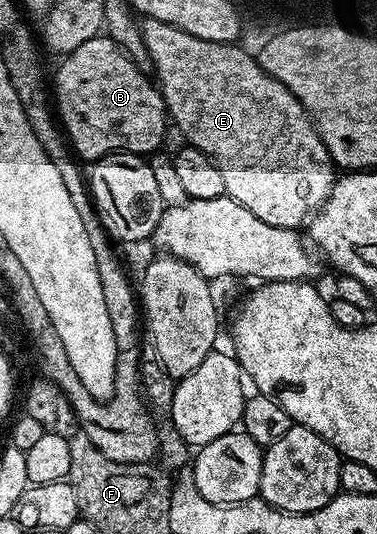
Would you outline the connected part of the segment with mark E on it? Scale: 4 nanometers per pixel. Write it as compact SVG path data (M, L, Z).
M144 17L141 22L141 29L143 39L145 40L145 48L151 57L153 74L157 79L157 85L163 95L163 104L167 108L170 121L177 128L181 128L181 132L186 136L190 145L208 154L217 164L217 168L221 172L221 177L225 180L225 188L227 189L226 197L237 200L237 204L249 208L249 212L253 212L253 216L265 220L265 224L273 224L277 228L289 228L290 230L302 227L302 222L304 221L304 225L314 215L315 211L322 206L324 200L329 196L329 192L333 188L337 177L337 170L332 163L331 154L319 138L319 132L315 129L315 123L307 117L307 111L304 110L303 105L291 95L289 88L285 88L285 84L278 82L272 74L264 72L258 61L252 55L250 58L239 47L239 44L201 40L181 28L170 26L156 18Z

